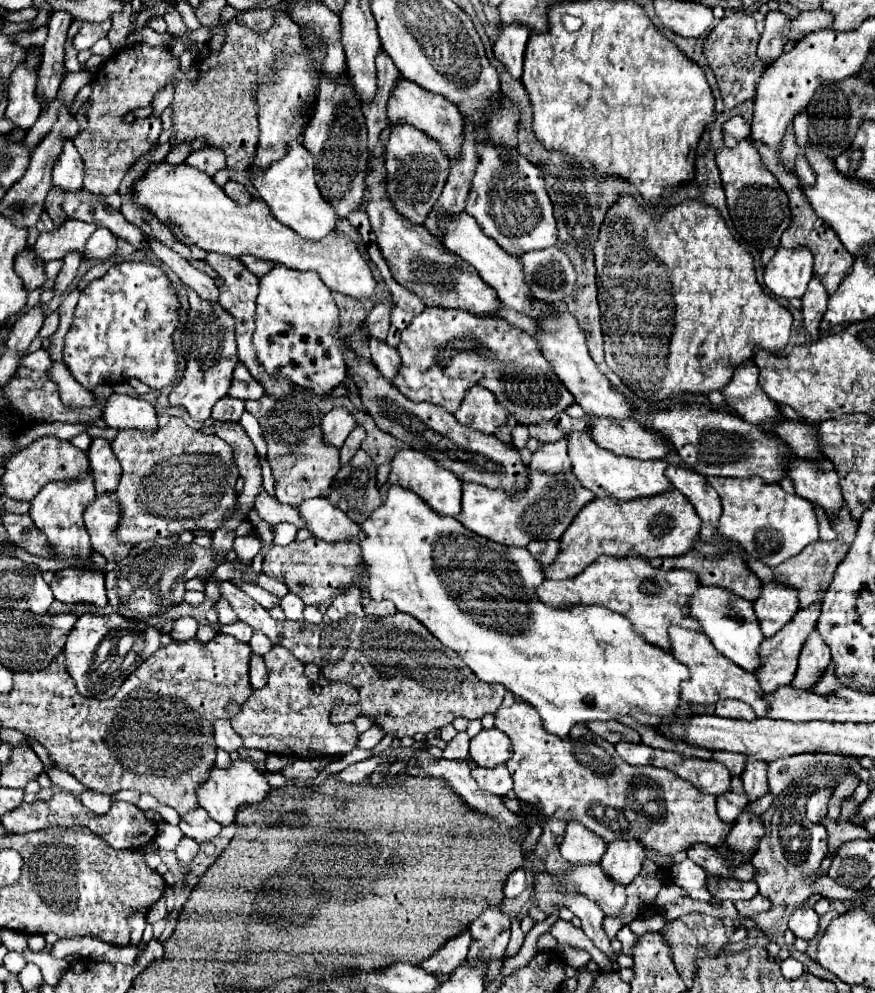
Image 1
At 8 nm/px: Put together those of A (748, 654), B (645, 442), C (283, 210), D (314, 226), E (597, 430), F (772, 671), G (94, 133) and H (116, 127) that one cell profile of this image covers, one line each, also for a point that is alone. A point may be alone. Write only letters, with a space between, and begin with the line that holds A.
A
B E
C D
F
G H

